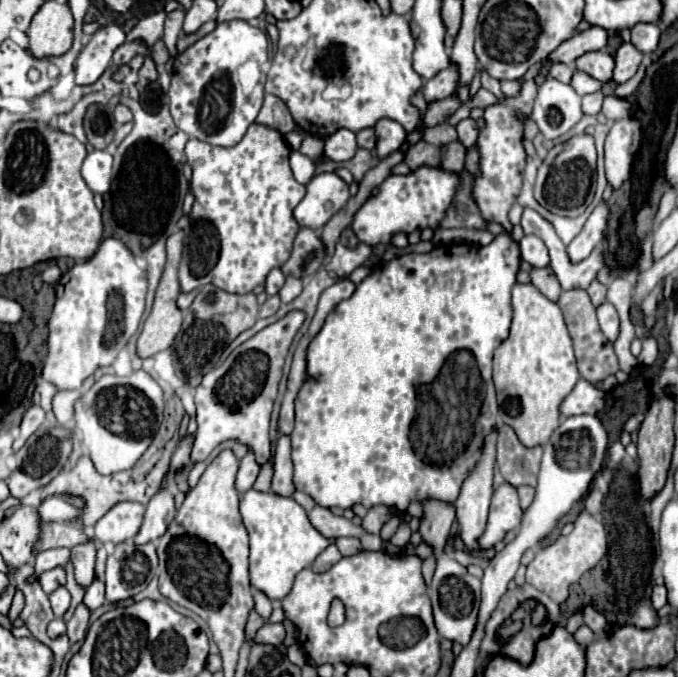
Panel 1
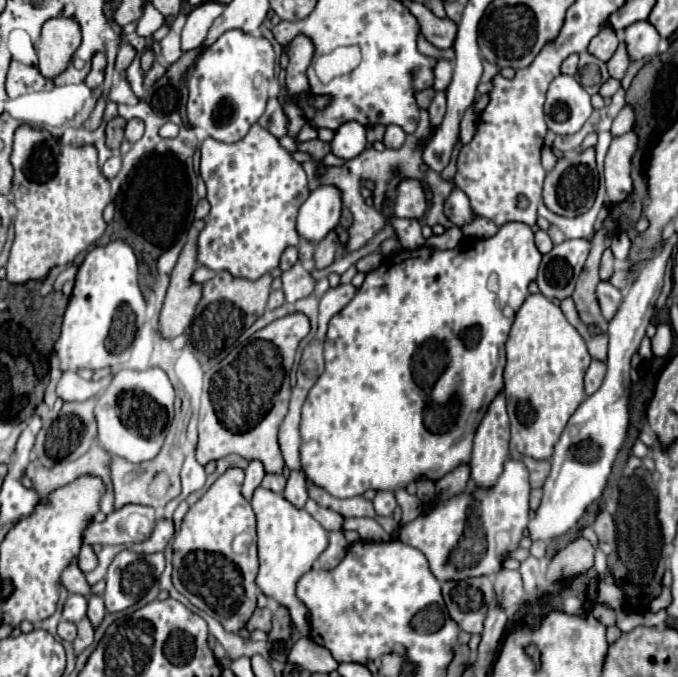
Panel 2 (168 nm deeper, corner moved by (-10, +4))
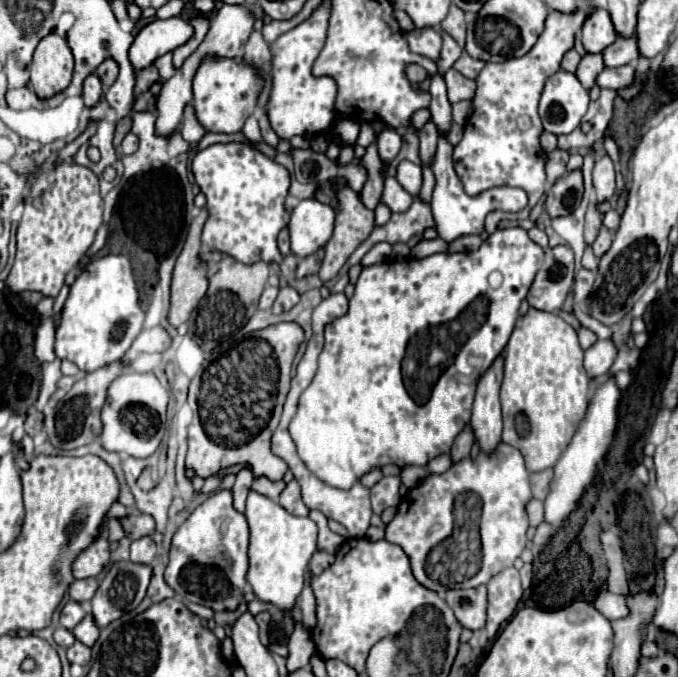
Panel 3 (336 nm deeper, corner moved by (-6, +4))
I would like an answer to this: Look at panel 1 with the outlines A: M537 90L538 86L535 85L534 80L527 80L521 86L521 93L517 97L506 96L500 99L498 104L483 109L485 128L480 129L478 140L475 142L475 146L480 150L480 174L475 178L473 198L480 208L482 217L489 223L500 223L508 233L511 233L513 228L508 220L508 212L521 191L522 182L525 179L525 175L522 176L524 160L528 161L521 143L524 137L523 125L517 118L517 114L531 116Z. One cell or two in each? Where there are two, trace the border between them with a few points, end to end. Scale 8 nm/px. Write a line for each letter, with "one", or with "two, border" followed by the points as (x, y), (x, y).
A: one

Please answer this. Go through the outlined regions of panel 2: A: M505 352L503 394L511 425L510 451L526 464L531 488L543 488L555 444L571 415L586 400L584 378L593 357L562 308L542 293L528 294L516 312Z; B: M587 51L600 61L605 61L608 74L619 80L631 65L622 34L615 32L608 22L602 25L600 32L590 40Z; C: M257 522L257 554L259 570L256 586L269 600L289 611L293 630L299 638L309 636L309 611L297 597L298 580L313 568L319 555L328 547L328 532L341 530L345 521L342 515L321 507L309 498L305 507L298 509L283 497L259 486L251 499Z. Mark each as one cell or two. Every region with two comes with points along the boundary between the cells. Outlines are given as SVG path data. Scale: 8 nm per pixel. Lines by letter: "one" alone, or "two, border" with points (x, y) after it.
A: two, border (520, 457), (527, 455), (538, 460), (550, 460)
B: two, border (619, 35), (618, 46), (606, 62)
C: two, border (302, 508), (315, 520), (327, 532)

